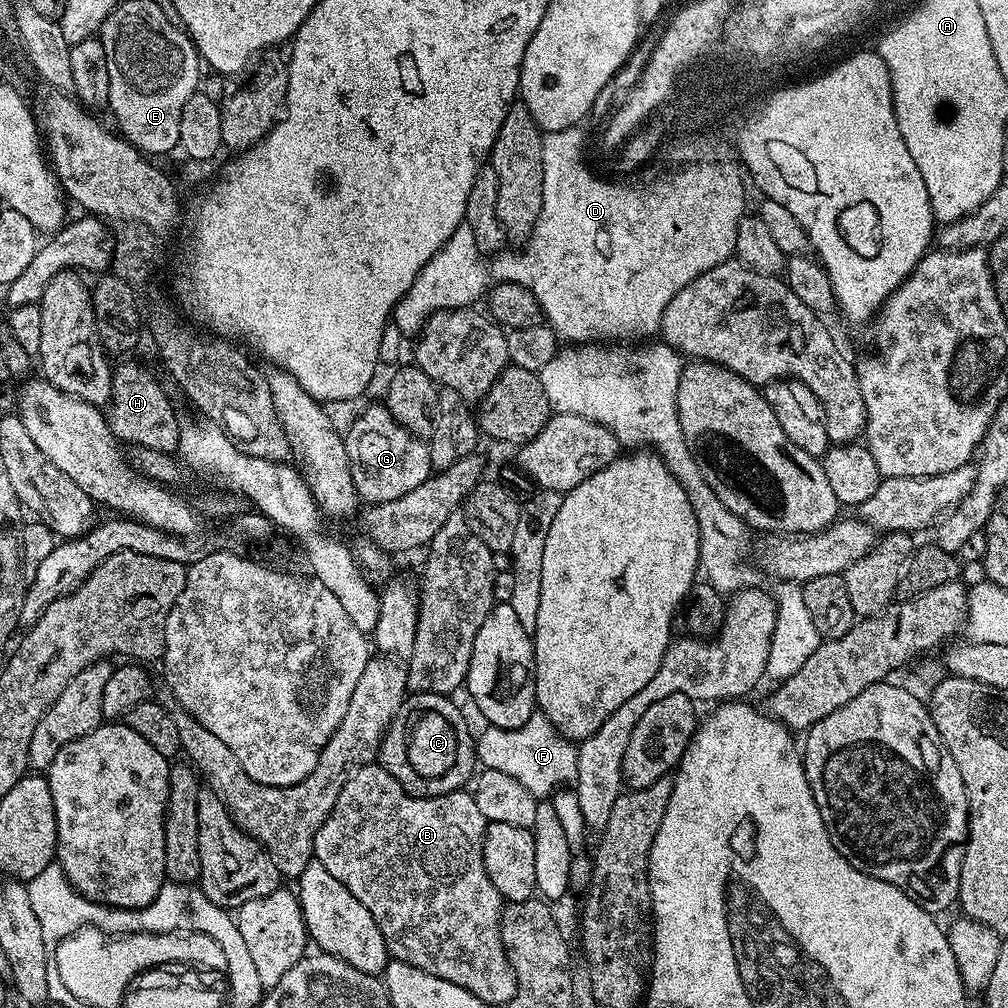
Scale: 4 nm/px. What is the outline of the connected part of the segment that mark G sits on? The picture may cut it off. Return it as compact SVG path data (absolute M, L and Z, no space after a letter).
M377 402L369 408L364 408L356 416L356 421L349 426L348 432L343 433L346 454L350 462L350 478L354 482L354 490L361 501L365 500L365 505L392 502L396 498L402 498L404 494L409 494L416 486L426 482L434 472L430 462L430 450L428 444L421 437L414 435L410 429L399 420L394 418L394 414L383 403Z

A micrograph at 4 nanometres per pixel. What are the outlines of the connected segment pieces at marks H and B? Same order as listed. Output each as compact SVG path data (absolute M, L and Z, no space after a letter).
M124 362L116 364L112 371L112 396L106 412L111 432L121 443L130 446L152 448L173 453L180 443L180 421L172 404L153 374L140 364Z
M373 762L359 768L342 786L342 794L338 794L334 810L314 834L312 854L315 860L322 862L322 866L326 866L326 870L330 870L330 874L334 874L334 878L338 878L338 882L342 882L342 886L346 886L346 890L350 890L350 894L354 894L354 898L358 898L358 902L362 902L362 906L366 906L366 910L370 910L378 930L382 930L382 938L391 959L406 962L418 970L426 970L426 974L434 974L446 982L454 982L454 986L470 990L470 994L482 998L482 1002L490 1006L507 1006L516 997L516 979L500 937L502 901L498 890L494 890L494 882L490 882L490 874L486 874L484 865L485 827L484 815L482 810L478 810L478 802L471 791L447 792L445 796L421 796L417 802L385 768Z

